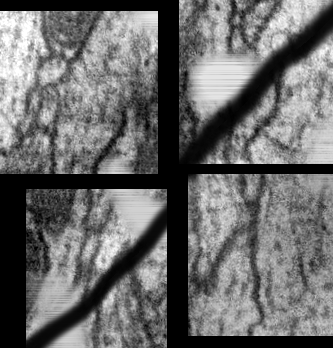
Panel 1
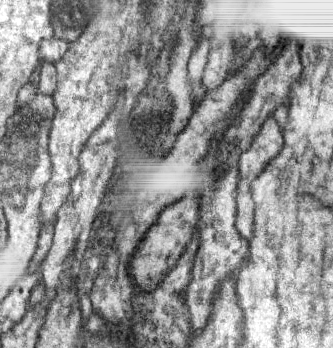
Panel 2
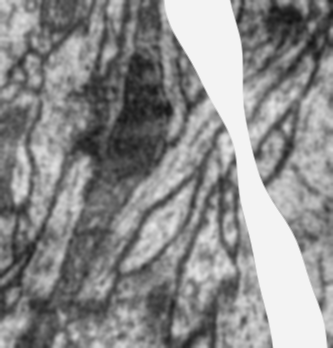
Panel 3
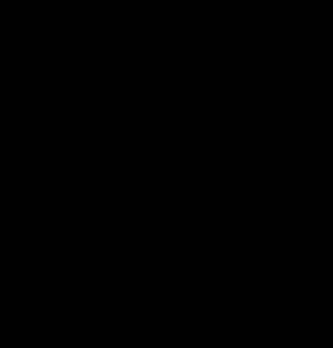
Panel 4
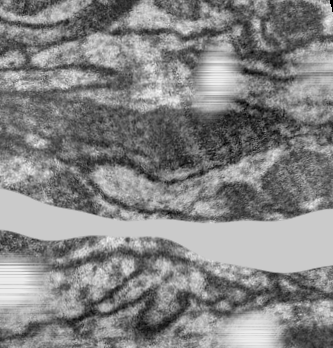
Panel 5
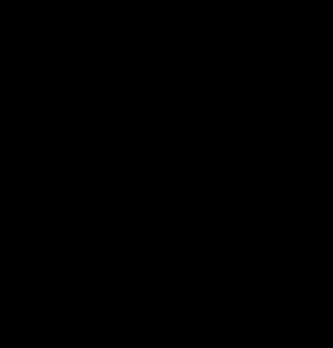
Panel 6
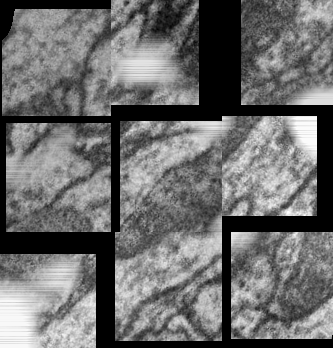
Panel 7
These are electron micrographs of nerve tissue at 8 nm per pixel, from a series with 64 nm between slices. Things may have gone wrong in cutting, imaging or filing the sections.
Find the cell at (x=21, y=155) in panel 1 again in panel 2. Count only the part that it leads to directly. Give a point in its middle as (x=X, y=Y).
(x=22, y=170)

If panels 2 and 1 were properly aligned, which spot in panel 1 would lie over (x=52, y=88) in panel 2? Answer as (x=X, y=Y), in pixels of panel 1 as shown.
(x=53, y=110)

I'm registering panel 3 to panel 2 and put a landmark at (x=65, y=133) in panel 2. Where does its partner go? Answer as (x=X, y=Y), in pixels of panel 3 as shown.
(x=46, y=136)

